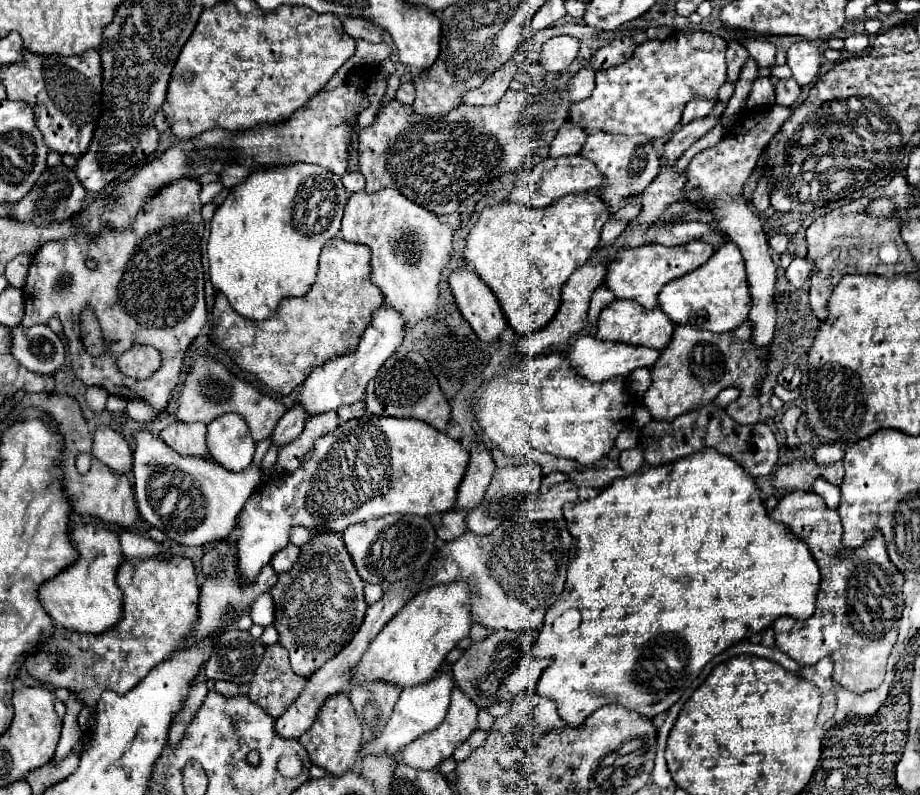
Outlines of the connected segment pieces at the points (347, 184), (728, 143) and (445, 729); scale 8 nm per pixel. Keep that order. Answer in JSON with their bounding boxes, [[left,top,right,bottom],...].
[[342,172,366,192],[684,104,792,346],[402,688,478,770]]

